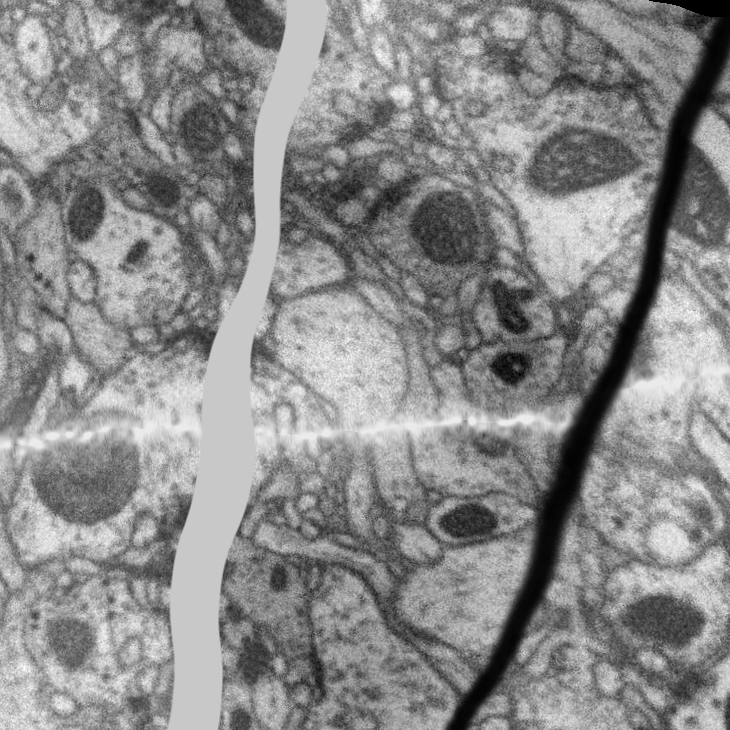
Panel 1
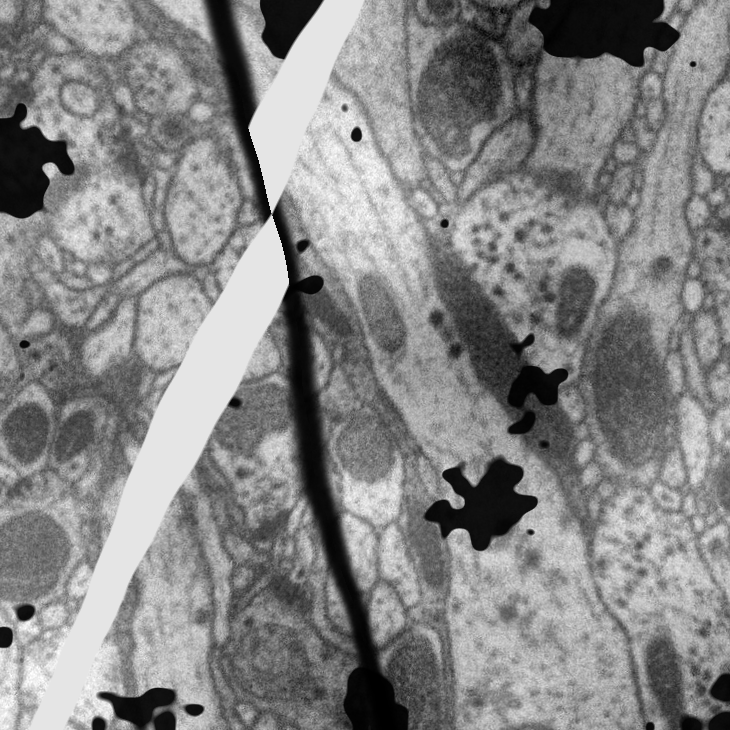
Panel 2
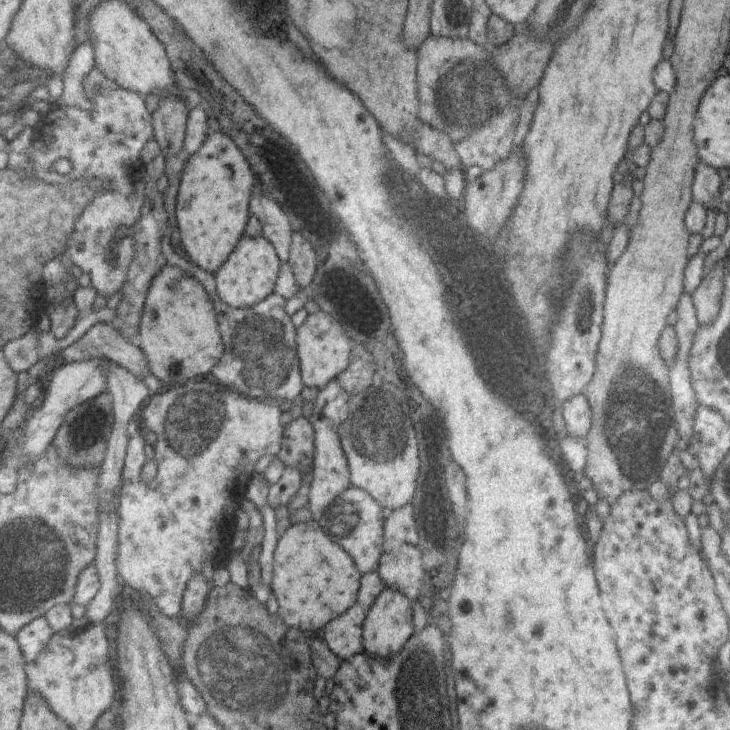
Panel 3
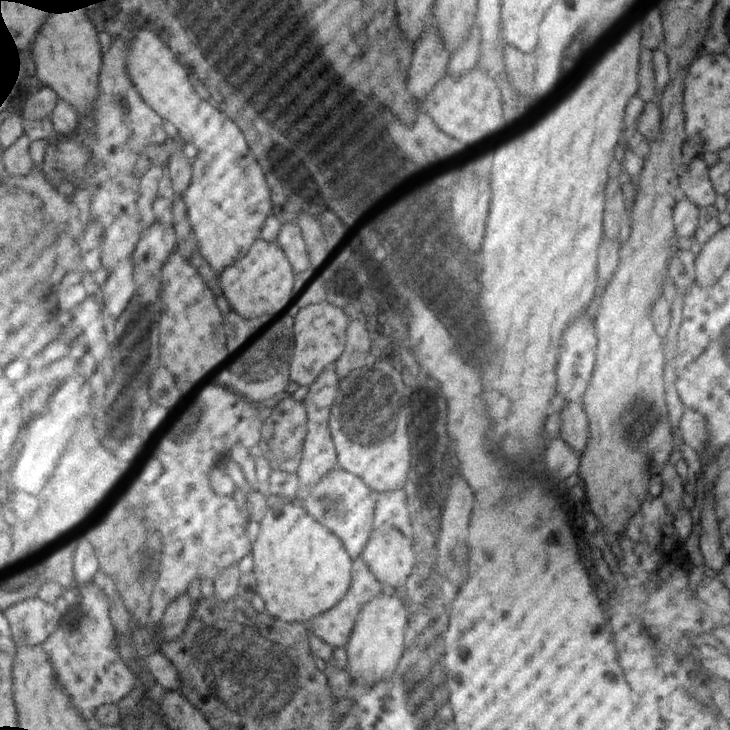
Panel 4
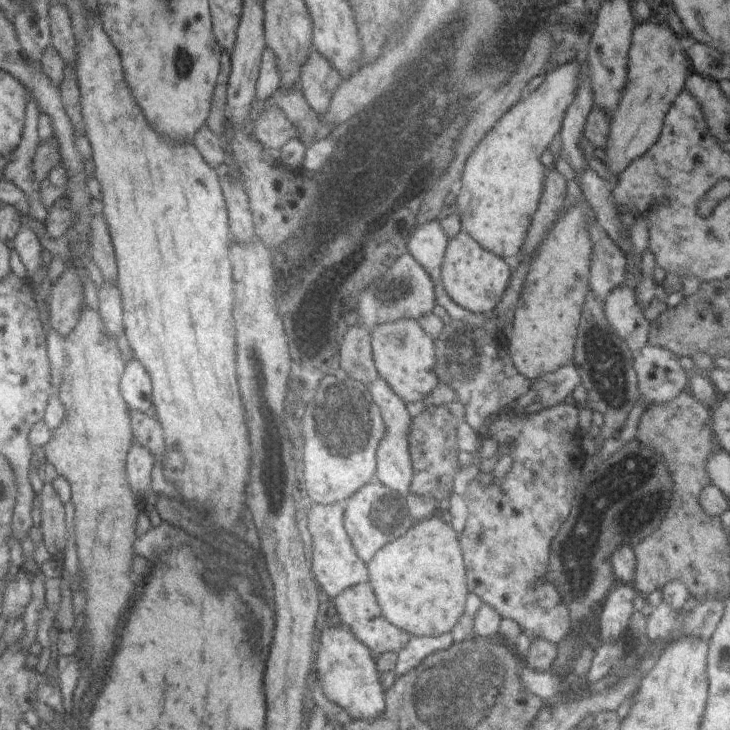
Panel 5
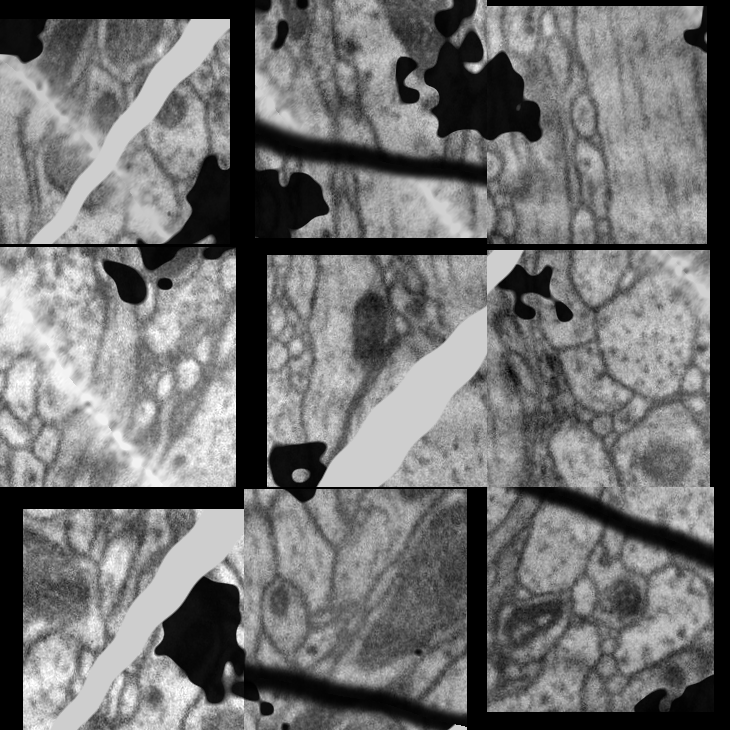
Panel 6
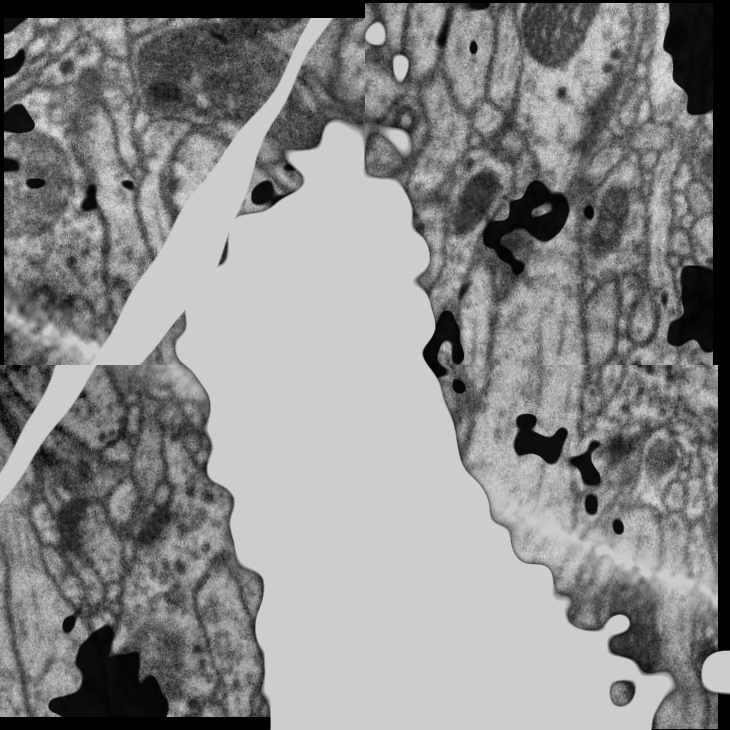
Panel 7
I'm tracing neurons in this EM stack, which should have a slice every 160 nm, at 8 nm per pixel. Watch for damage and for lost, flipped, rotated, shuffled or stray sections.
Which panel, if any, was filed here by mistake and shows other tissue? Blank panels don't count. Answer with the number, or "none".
1

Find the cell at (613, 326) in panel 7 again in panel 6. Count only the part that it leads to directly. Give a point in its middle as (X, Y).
(347, 227)

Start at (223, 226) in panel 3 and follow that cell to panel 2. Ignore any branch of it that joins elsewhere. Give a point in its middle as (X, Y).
(203, 207)

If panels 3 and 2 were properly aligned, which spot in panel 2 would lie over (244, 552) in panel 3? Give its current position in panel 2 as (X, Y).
(300, 557)

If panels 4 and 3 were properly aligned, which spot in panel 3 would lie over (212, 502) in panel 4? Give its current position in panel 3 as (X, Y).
(227, 518)

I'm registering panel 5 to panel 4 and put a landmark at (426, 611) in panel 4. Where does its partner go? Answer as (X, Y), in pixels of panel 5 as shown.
(295, 620)

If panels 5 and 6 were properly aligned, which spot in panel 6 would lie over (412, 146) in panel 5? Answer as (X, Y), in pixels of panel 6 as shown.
(383, 664)

